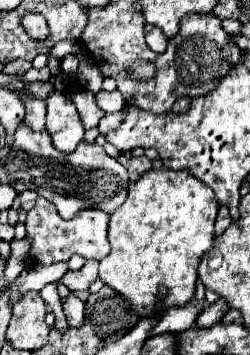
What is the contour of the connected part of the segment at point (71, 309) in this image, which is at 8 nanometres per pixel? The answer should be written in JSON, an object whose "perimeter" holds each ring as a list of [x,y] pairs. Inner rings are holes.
{"perimeter":[[[70,293],[70,295],[62,301],[62,309],[64,309],[66,321],[68,321],[70,327],[82,325],[82,321],[84,321],[84,303],[82,303],[74,293]]]}

